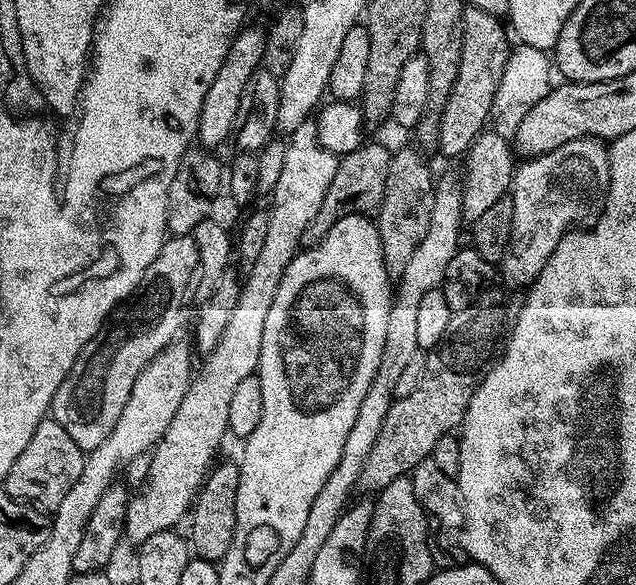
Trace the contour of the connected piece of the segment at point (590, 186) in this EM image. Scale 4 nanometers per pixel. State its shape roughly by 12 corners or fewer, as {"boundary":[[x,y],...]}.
{"boundary":[[578,138],[516,165],[504,287],[530,287],[607,203],[608,147]]}

